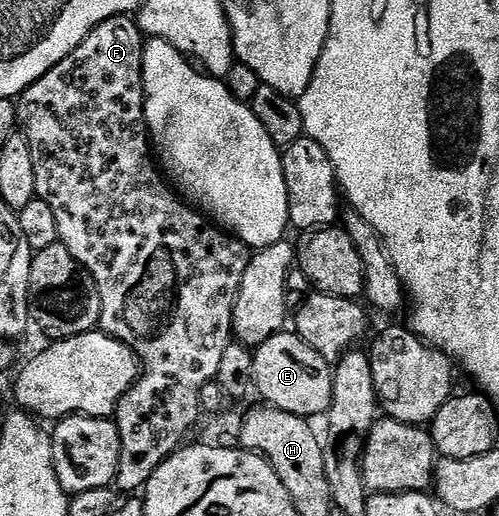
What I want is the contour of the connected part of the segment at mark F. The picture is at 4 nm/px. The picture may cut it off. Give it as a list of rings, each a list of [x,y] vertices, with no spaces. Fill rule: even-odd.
[[[133,17],[109,18],[106,22],[101,22],[63,62],[57,62],[39,82],[31,84],[17,103],[18,120],[24,127],[26,139],[32,148],[32,160],[36,164],[38,197],[44,200],[44,204],[48,204],[48,208],[52,208],[52,213],[56,216],[59,242],[68,248],[68,252],[72,252],[74,259],[93,276],[98,285],[98,291],[102,297],[101,333],[108,334],[111,338],[123,342],[128,348],[132,348],[132,352],[140,363],[142,375],[135,386],[120,400],[112,419],[118,426],[122,445],[120,468],[116,479],[117,489],[122,492],[130,489],[141,491],[145,488],[150,483],[150,477],[154,475],[156,468],[160,468],[162,461],[170,457],[189,439],[186,437],[189,436],[190,429],[197,424],[198,418],[200,419],[202,414],[200,392],[204,388],[204,384],[217,379],[220,372],[220,360],[224,357],[224,348],[228,348],[231,344],[234,305],[238,299],[240,284],[244,280],[244,272],[252,257],[250,247],[245,246],[240,239],[231,236],[227,231],[215,226],[211,219],[199,213],[193,205],[183,201],[164,177],[163,171],[152,153],[152,139],[146,128],[146,93],[142,83],[143,45],[144,35]]]

